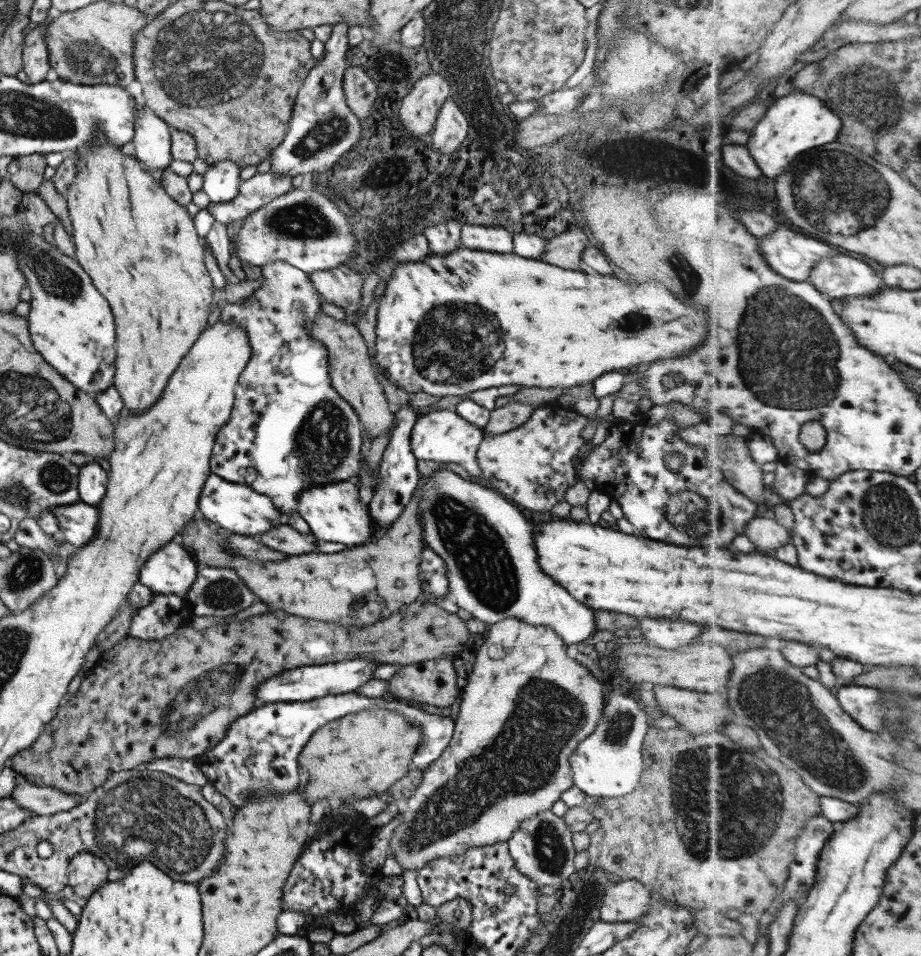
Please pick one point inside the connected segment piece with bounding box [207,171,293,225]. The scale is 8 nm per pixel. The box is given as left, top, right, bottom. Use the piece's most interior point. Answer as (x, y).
(262, 188)

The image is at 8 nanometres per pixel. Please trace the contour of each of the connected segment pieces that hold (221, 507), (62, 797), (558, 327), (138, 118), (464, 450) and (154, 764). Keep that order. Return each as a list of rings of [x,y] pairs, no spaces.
[[[213,473],[210,474],[202,488],[198,510],[202,512],[208,522],[211,521],[230,533],[248,537],[255,538],[260,534],[268,534],[272,528],[282,526],[280,513],[272,504],[272,499],[267,498],[264,494],[259,494],[247,485],[228,482]]]
[[[21,774],[14,775],[14,790],[9,796],[32,816],[46,816],[66,812],[86,798],[79,794],[66,794],[57,788],[36,786]]]
[[[464,246],[458,247],[445,255],[428,253],[423,261],[395,262],[392,278],[387,282],[384,295],[379,300],[376,333],[376,360],[388,382],[402,388],[408,393],[426,392],[434,396],[468,396],[476,390],[492,388],[492,386],[520,385],[536,388],[574,388],[585,382],[593,381],[610,371],[622,374],[642,369],[638,366],[650,366],[654,361],[662,359],[682,358],[704,342],[706,336],[706,314],[704,310],[686,308],[680,300],[674,298],[662,284],[656,280],[646,282],[620,282],[612,276],[595,273],[590,270],[566,270],[544,261],[521,257],[516,253],[500,254],[483,250],[472,250]]]
[[[148,107],[134,115],[133,138],[136,156],[149,171],[165,170],[172,162],[170,127]]]
[[[438,409],[417,416],[411,432],[411,449],[417,460],[459,464],[470,476],[482,478],[477,462],[477,450],[483,438],[482,429],[461,417],[455,410]]]
[[[155,758],[143,767],[153,771],[166,773],[172,778],[177,778],[186,784],[194,784],[199,787],[206,785],[209,780],[205,772],[202,772],[192,759],[182,758]]]

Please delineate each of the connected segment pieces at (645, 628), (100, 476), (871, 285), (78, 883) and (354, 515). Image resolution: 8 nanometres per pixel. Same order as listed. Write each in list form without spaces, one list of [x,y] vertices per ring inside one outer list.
[[[638,618],[638,620],[636,634],[664,649],[676,649],[679,646],[697,642],[702,632],[702,626],[694,622],[682,622],[682,620],[666,622],[666,620],[654,620],[654,618]]]
[[[88,463],[80,467],[79,500],[88,505],[97,506],[106,496],[108,473],[99,463]]]
[[[829,256],[823,258],[814,273],[810,275],[810,282],[814,283],[824,294],[832,298],[842,296],[872,296],[884,288],[884,282],[876,268],[868,262],[852,258],[852,256]]]
[[[89,850],[77,854],[67,866],[69,885],[74,889],[73,894],[86,899],[90,898],[91,894],[107,881],[108,870],[109,867],[104,859],[98,858],[96,854],[92,854]]]
[[[354,480],[306,487],[298,495],[296,504],[300,516],[310,525],[310,531],[318,541],[357,546],[376,539],[376,526],[370,520],[369,504],[362,502]]]

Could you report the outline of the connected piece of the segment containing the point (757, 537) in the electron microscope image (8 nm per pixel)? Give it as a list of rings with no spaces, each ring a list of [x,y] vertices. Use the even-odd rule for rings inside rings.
[[[756,517],[745,534],[756,543],[759,552],[778,550],[793,543],[793,532],[772,518]]]

